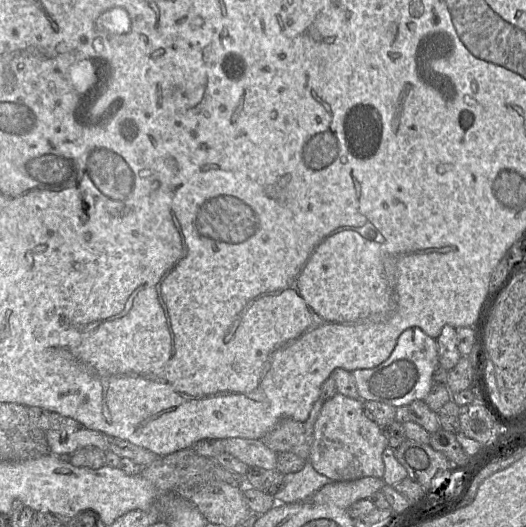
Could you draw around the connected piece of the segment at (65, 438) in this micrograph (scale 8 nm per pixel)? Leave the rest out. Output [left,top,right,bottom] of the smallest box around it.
[46,427,109,455]

